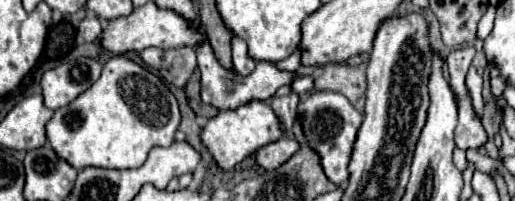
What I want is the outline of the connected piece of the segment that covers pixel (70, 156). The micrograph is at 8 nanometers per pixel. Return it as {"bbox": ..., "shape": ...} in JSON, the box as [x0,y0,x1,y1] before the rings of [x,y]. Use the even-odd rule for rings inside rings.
{"bbox":[46,57,180,169],"shape":[[[112,57],[106,61],[102,75],[92,83],[84,93],[80,93],[72,103],[54,111],[52,119],[46,125],[48,143],[60,159],[70,163],[74,169],[84,167],[104,167],[104,169],[136,169],[144,165],[150,149],[170,147],[174,133],[180,125],[180,111],[176,97],[164,85],[160,77],[146,71],[126,57]]]}

